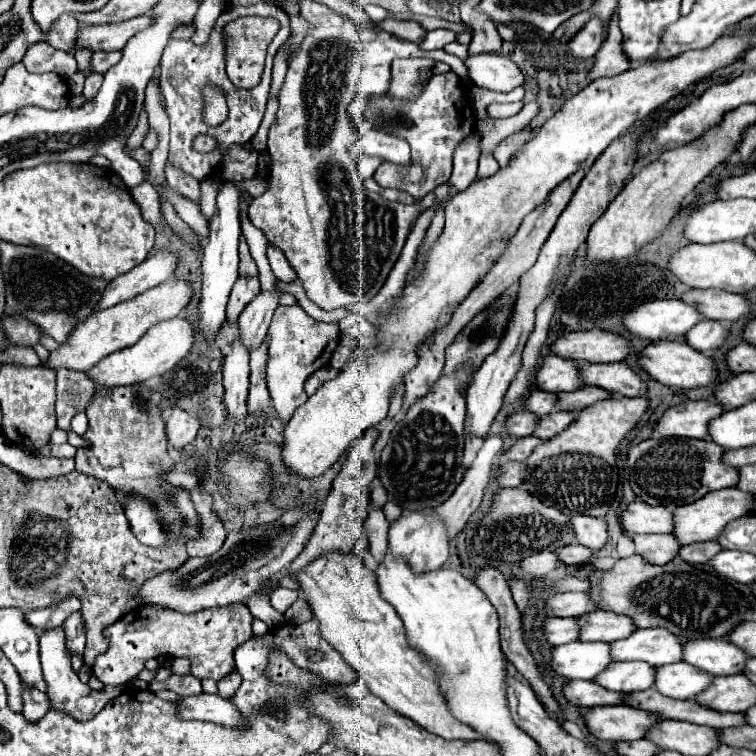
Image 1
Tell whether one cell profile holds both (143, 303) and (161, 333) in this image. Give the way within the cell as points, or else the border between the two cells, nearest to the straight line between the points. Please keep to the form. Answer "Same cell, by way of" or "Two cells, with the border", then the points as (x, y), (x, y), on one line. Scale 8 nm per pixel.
Two cells, with the border (90, 369), (100, 362), (101, 359), (106, 358), (106, 356), (136, 344), (152, 326), (184, 314)

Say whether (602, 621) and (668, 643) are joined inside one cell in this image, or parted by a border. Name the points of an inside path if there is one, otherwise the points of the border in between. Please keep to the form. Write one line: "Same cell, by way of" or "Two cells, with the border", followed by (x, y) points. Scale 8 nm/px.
Two cells, with the border (611, 643), (616, 643), (618, 640), (628, 638), (628, 636), (631, 636), (637, 629)

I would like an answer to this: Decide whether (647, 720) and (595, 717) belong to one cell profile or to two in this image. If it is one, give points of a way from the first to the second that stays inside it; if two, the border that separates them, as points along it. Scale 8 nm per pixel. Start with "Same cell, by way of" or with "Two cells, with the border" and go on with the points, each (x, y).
Same cell, by way of (630, 717)

